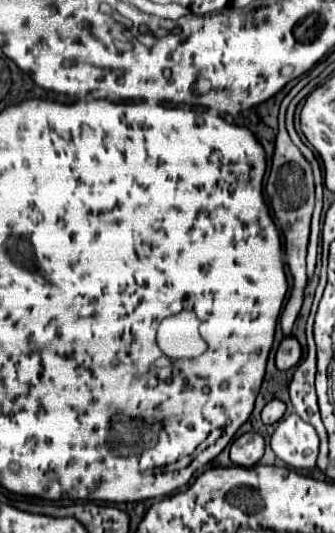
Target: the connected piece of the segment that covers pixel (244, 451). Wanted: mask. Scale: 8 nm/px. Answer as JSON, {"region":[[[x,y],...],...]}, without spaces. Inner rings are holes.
{"region":[[[247,432],[231,444],[231,462],[237,466],[255,466],[263,456],[263,436],[257,432]]]}

